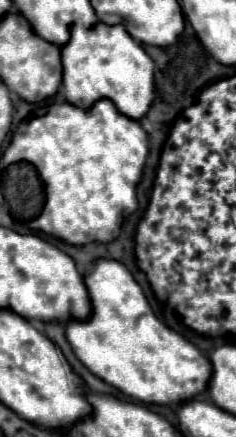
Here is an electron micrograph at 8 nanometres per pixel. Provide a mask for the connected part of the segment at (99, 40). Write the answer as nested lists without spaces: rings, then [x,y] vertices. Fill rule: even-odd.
[[[98,22],[94,28],[72,28],[70,42],[62,46],[62,66],[64,66],[64,96],[70,104],[88,110],[96,100],[108,98],[114,106],[132,120],[142,120],[154,102],[154,62],[144,52],[144,48],[132,40],[132,36],[118,24],[108,26]]]

